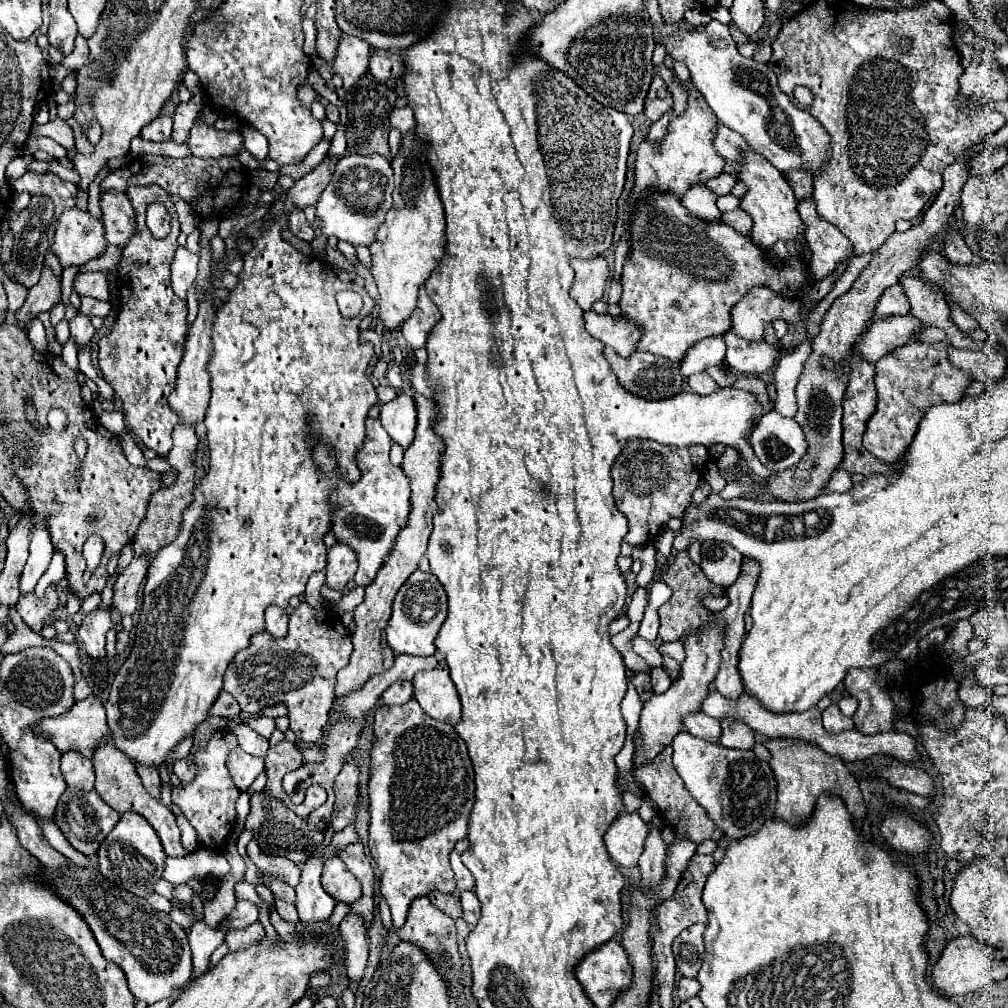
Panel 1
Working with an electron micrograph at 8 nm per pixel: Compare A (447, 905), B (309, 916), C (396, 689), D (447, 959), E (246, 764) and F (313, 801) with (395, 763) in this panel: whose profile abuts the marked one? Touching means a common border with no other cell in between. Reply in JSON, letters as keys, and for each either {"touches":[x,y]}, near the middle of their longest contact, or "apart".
{"A":{"touches":[441,891]},"B":"apart","C":{"touches":[396,705]},"D":{"touches":[408,909]},"E":"apart","F":"apart"}

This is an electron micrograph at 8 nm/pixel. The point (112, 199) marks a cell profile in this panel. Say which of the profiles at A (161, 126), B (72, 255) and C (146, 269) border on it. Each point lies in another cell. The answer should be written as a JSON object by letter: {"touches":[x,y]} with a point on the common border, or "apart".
{"A":"apart","B":{"touches":[104,230]},"C":{"touches":[135,219]}}

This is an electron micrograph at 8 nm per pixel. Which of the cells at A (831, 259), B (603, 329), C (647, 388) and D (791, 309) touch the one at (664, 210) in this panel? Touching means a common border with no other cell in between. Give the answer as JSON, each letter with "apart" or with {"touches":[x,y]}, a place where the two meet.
{"A":{"touches":[810,270]},"B":{"touches":[635,325]},"C":{"touches":[658,355]},"D":{"touches":[756,287]}}

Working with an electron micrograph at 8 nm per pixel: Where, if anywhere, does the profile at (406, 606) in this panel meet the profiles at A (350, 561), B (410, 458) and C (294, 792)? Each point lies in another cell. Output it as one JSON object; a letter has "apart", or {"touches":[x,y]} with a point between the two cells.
{"A":"apart","B":{"touches":[391,612]},"C":{"touches":[415,654]}}

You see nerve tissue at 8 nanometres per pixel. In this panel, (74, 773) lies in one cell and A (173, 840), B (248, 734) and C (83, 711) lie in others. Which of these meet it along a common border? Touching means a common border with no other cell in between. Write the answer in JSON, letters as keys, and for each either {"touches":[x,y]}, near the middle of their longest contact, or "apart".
{"A":{"touches":[94,773]},"B":"apart","C":{"touches":[78,752]}}

